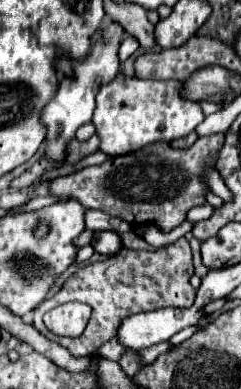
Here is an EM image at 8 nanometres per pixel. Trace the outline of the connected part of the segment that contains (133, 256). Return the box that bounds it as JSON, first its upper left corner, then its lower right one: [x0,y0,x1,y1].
[33,237,193,357]

